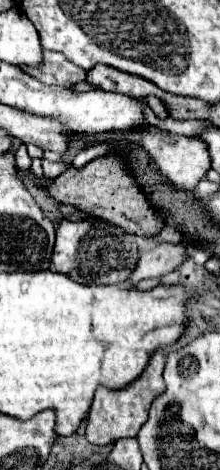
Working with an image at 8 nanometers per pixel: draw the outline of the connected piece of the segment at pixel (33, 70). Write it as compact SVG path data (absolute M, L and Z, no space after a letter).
M42 51L42 63L36 67L22 65L22 71L36 77L42 83L58 83L62 87L72 89L74 85L86 81L86 71L74 63L70 63L58 51Z

